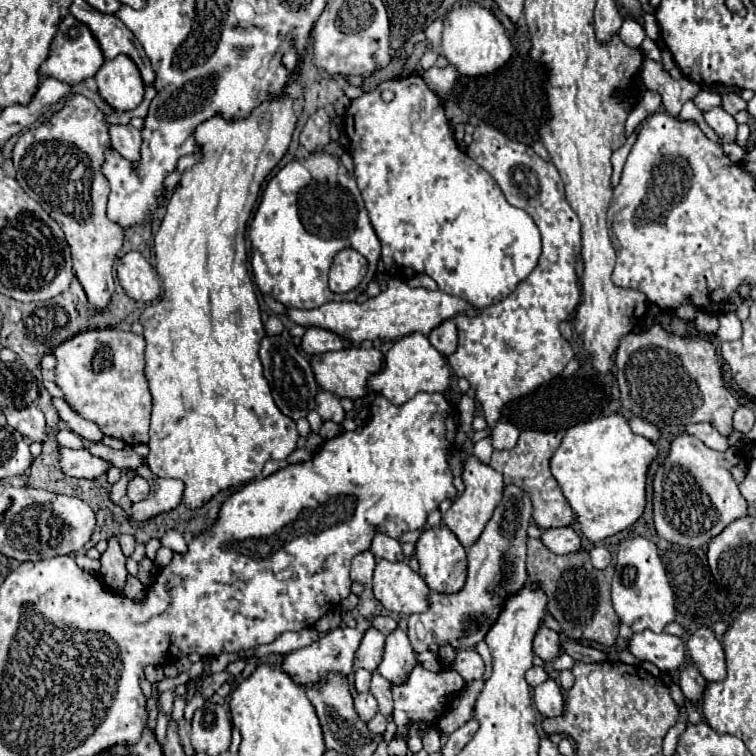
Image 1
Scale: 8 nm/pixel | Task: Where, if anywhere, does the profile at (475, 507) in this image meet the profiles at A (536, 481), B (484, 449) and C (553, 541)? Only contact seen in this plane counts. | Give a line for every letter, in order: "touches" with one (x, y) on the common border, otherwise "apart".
A: touches (499, 472)
B: touches (478, 459)
C: apart

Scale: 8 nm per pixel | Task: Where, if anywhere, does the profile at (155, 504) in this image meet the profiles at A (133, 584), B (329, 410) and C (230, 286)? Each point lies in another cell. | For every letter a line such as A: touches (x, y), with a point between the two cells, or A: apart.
A: apart
B: apart
C: touches (167, 478)

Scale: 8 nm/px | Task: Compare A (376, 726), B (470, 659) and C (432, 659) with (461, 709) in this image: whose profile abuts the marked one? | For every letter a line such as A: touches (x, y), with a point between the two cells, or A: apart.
A: apart
B: touches (472, 680)
C: apart

